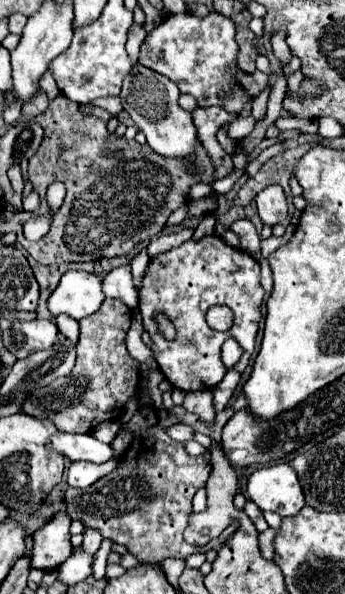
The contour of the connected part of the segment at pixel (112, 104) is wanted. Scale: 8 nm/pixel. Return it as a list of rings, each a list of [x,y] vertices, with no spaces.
[[[117,96],[117,98],[101,98],[101,100],[97,100],[97,102],[89,104],[89,106],[101,106],[101,108],[105,108],[109,114],[119,114],[119,112],[123,110],[123,104],[121,104],[121,98],[119,98],[119,96]]]

